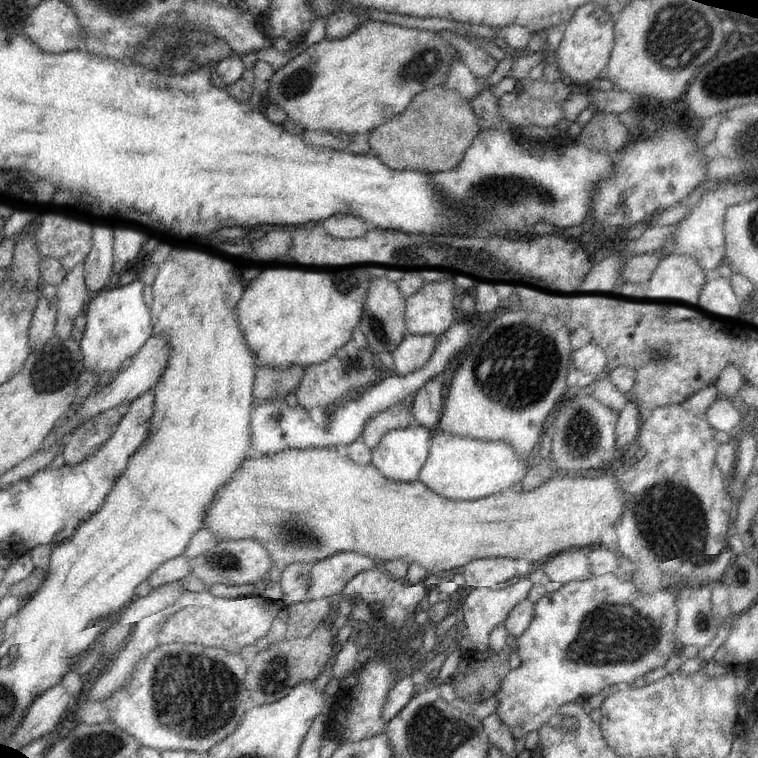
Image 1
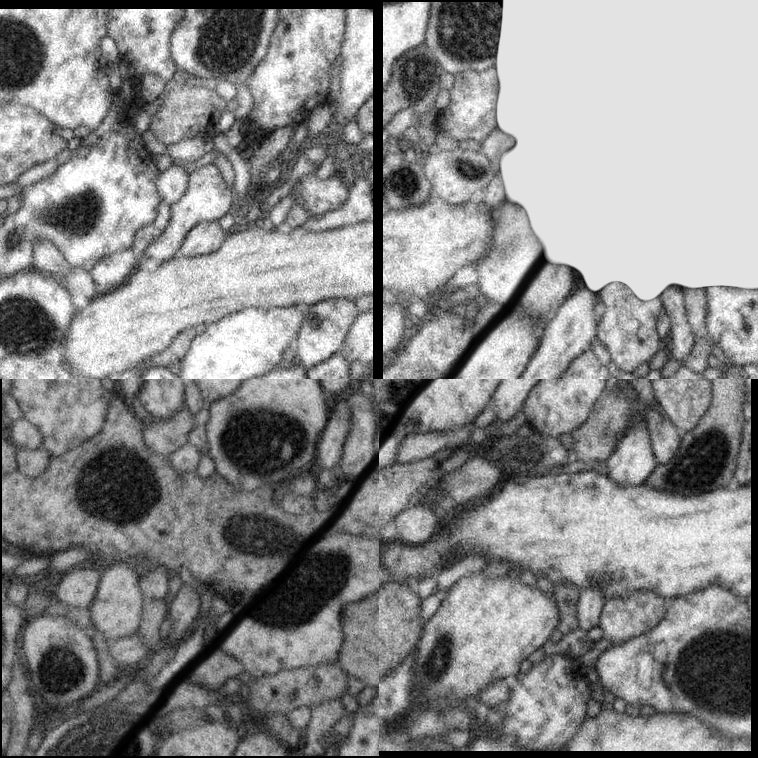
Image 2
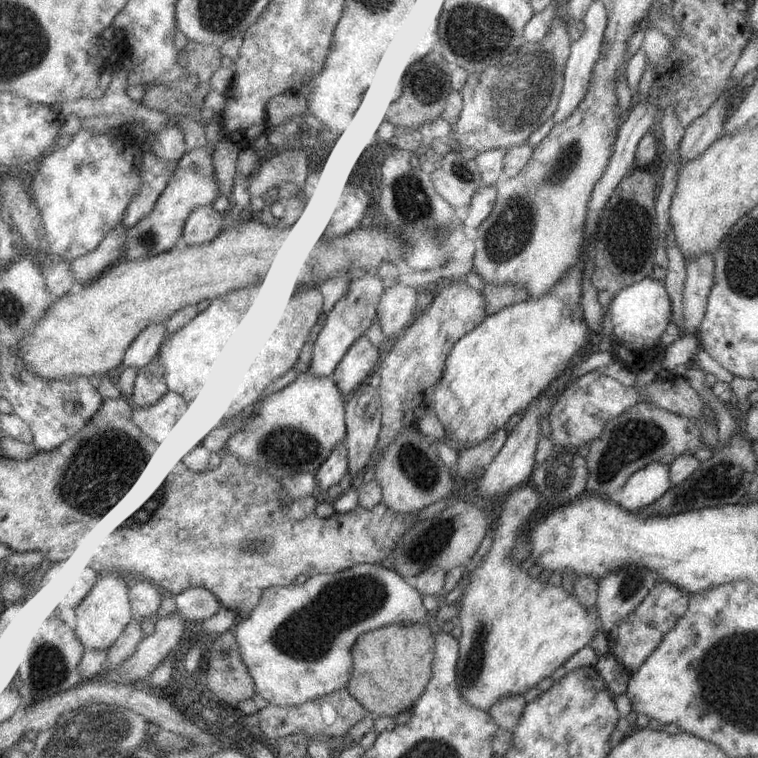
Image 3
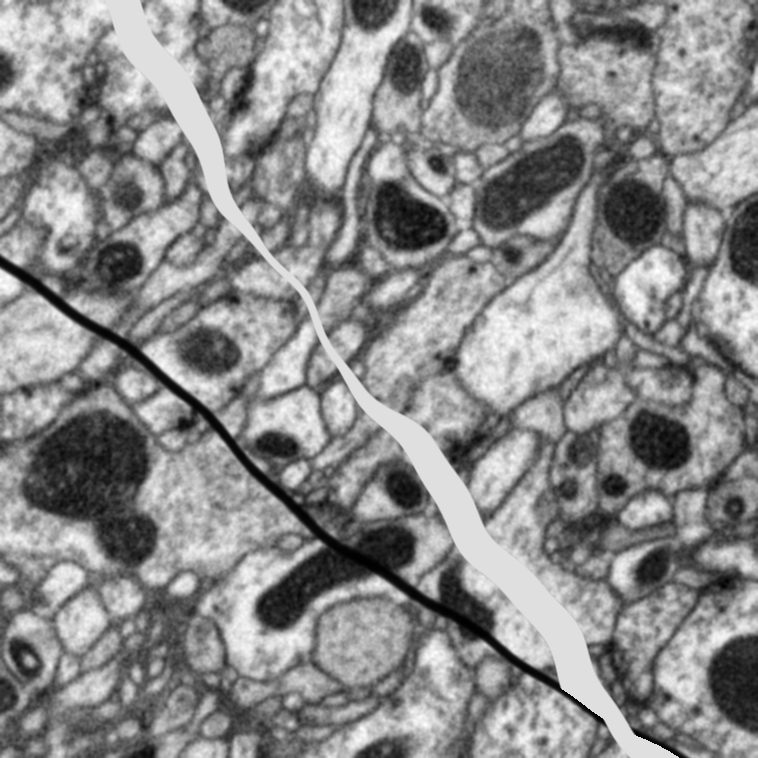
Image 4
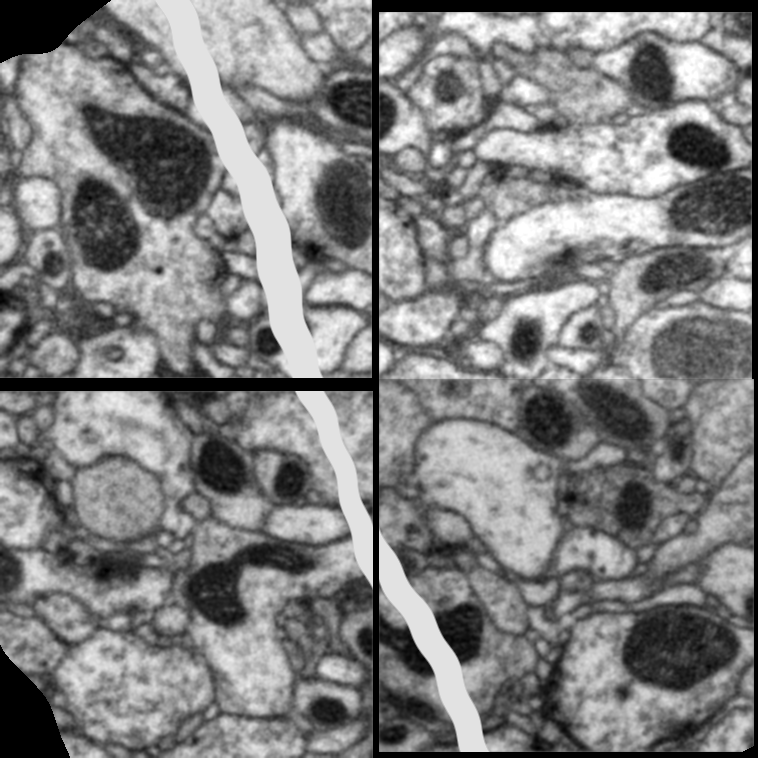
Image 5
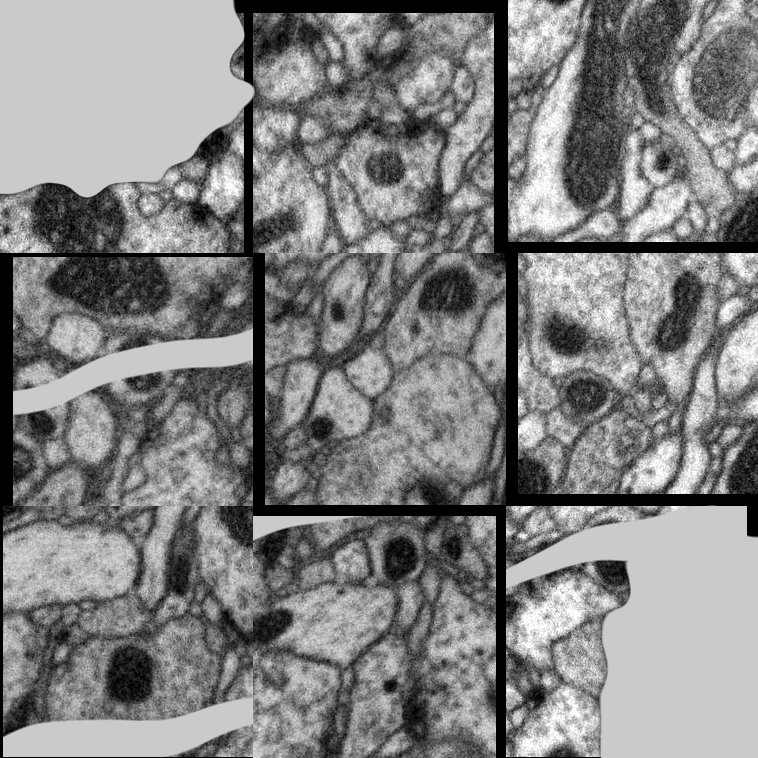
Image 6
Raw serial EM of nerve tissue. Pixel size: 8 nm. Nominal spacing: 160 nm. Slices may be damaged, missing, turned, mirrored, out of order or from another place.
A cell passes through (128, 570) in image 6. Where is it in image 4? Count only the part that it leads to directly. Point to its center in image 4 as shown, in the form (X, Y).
(540, 328)

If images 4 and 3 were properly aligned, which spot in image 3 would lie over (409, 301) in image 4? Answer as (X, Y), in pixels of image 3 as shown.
(415, 308)

